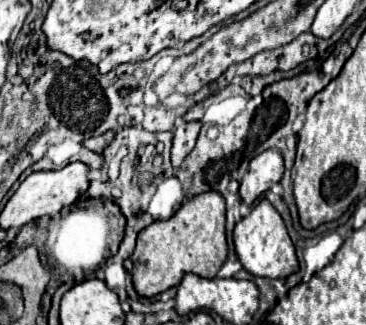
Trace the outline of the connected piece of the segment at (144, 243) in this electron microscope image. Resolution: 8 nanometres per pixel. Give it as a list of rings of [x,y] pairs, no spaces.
[[[204,192],[186,200],[180,210],[168,218],[158,220],[138,234],[138,244],[132,258],[134,288],[142,298],[152,298],[178,286],[184,274],[198,274],[214,278],[228,256],[226,246],[226,216],[224,198],[218,192]]]

